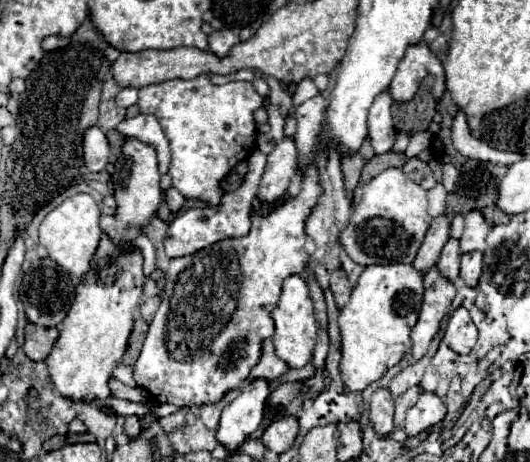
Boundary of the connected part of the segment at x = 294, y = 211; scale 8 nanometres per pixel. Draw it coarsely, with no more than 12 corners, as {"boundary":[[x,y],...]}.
{"boundary":[[301,193],[251,231],[171,259],[135,381],[217,403],[273,335],[299,275]]}

